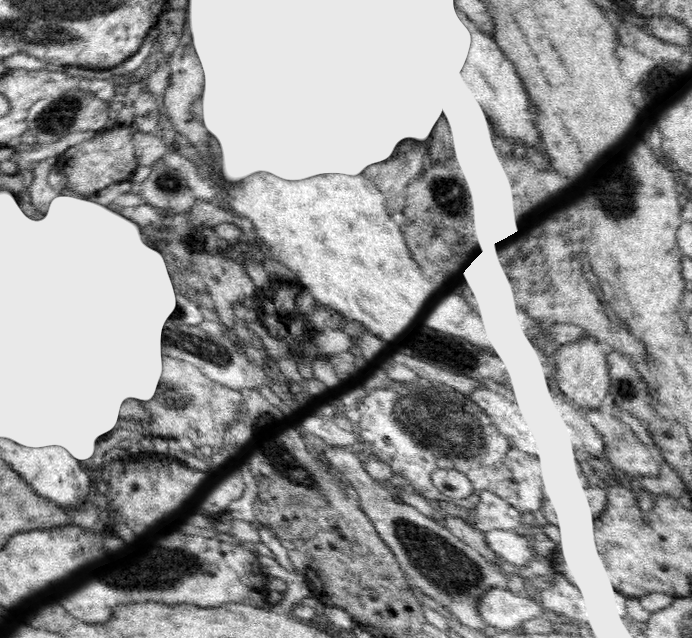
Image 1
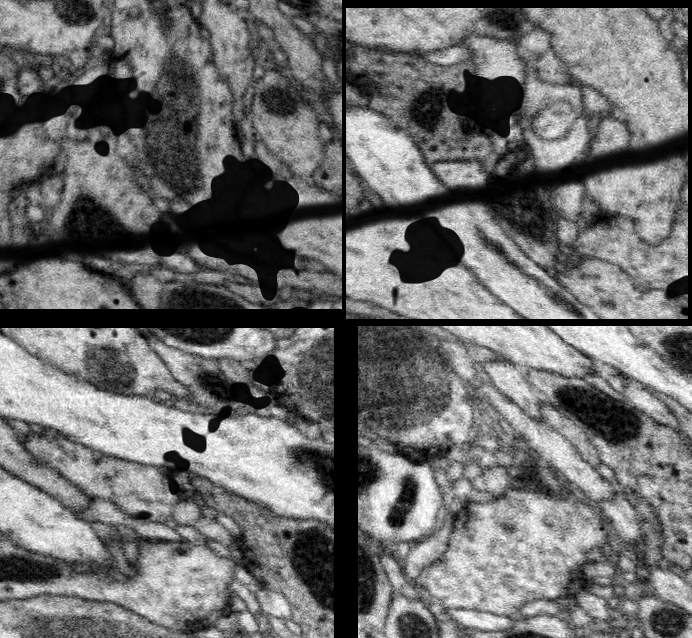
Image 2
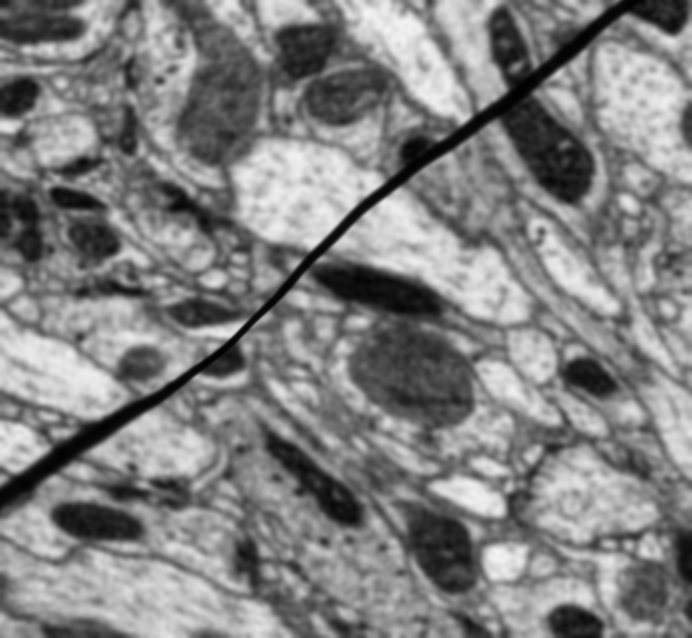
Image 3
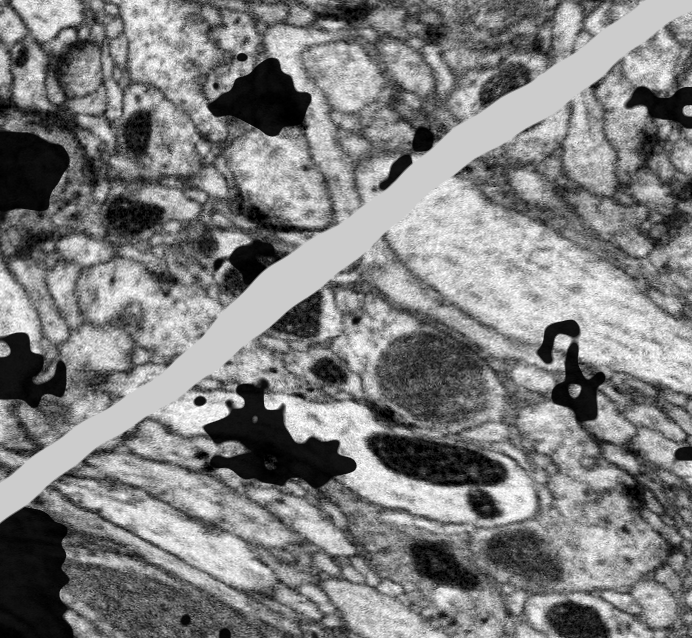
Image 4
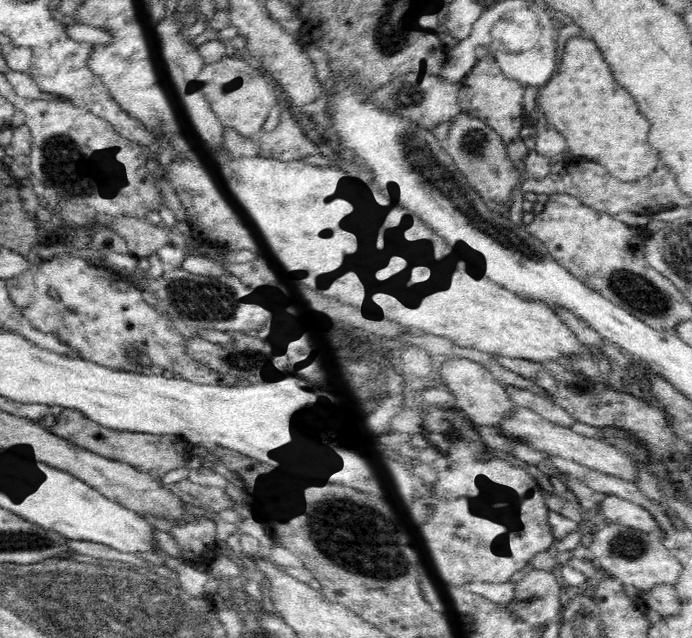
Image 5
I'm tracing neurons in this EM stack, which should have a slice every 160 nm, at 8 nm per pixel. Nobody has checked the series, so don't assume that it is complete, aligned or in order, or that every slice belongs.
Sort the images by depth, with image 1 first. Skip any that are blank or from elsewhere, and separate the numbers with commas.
1, 3, 2, 5, 4

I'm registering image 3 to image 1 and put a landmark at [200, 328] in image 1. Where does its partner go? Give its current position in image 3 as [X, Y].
[158, 300]

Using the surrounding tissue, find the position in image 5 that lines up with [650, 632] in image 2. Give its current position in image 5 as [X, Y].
[620, 571]

